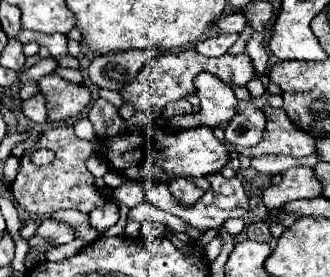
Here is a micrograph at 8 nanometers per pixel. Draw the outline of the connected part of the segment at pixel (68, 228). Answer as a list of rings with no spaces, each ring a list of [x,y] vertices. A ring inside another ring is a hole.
[[[46,217],[46,219],[40,223],[36,235],[52,237],[52,239],[56,239],[56,243],[60,243],[60,245],[76,239],[76,231],[74,231],[72,225],[68,225],[68,223],[64,223],[64,221],[58,221],[58,219],[52,219],[52,217]]]

